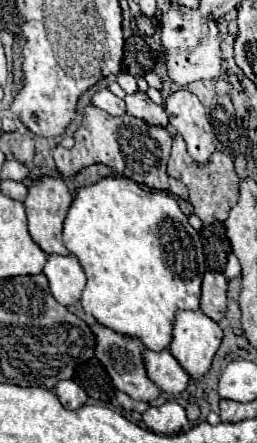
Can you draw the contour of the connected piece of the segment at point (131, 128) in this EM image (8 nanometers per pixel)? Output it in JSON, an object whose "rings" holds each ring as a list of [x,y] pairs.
{"rings":[[[87,105],[83,109],[81,125],[75,131],[75,145],[71,149],[57,149],[53,153],[57,169],[63,175],[75,175],[79,169],[87,165],[103,163],[115,169],[117,173],[137,181],[139,185],[169,191],[187,199],[187,187],[181,181],[167,175],[169,155],[171,155],[171,135],[165,127],[147,125],[145,121],[139,121],[137,117],[131,117],[127,113],[123,117],[111,117],[109,113],[101,111],[95,105]]]}

